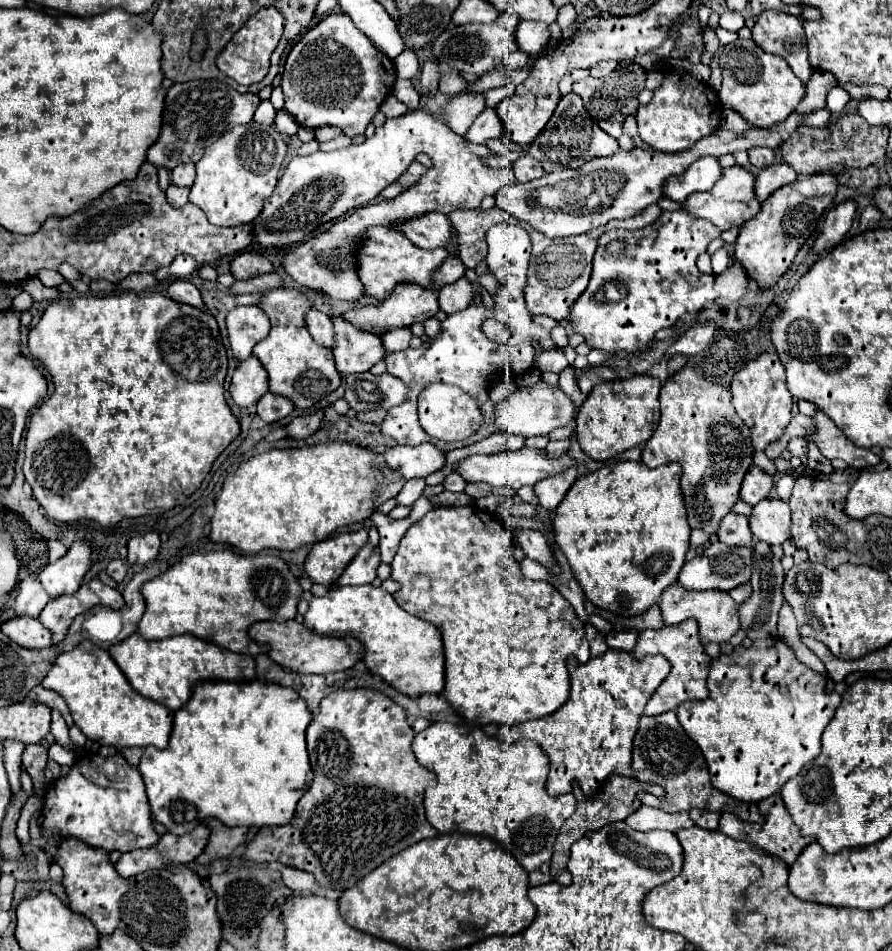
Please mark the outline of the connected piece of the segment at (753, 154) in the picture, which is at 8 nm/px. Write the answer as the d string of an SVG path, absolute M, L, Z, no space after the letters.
M751 147L749 151L749 163L753 167L769 167L775 163L775 151L769 147Z

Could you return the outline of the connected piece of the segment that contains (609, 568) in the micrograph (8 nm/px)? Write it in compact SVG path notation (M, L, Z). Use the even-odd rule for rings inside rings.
M619 461L613 465L605 465L593 473L579 475L571 491L559 503L553 517L555 543L567 557L575 579L593 605L615 615L635 617L657 603L661 593L677 581L679 571L685 563L691 533L691 529L687 527L689 523L679 489L679 477L679 463L667 463L649 469L637 461Z

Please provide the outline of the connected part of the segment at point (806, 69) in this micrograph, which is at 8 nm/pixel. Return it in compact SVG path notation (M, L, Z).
M769 9L757 15L757 23L751 31L763 51L783 57L803 83L811 81L813 69L809 65L805 33L797 17Z

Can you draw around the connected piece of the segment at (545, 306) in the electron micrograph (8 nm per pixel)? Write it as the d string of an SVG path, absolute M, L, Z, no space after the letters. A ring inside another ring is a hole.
M649 205L641 213L637 213L631 219L625 221L609 221L603 227L597 227L593 231L575 235L575 237L559 237L559 239L549 239L529 227L529 223L519 223L531 237L533 243L533 253L529 261L529 275L527 275L527 287L525 287L525 303L531 315L547 315L553 317L555 321L567 319L567 311L571 303L575 303L577 295L581 295L589 283L591 275L591 263L593 255L597 251L597 239L601 233L617 227L617 229L641 229L649 223L653 223L661 215L659 205Z

